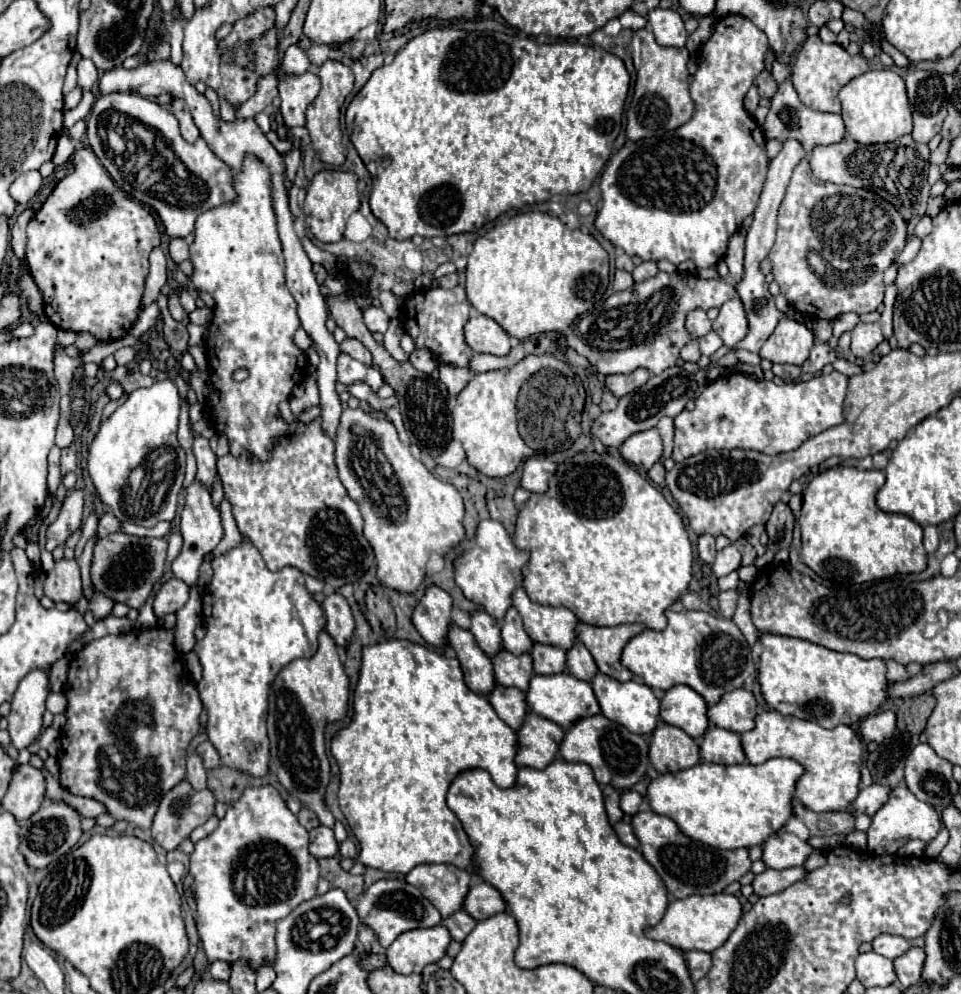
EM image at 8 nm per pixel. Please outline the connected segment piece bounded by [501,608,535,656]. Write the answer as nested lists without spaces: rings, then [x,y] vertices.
[[[509,608],[509,612],[501,620],[501,634],[503,634],[503,648],[515,652],[515,656],[519,656],[519,652],[531,652],[531,644],[535,644],[527,636],[523,620],[519,612],[515,612],[515,608]]]

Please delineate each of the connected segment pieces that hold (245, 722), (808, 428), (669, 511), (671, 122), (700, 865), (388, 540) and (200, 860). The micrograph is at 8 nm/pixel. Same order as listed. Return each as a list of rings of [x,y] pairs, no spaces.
[[[241,542],[237,548],[213,560],[213,578],[203,594],[203,624],[207,634],[193,650],[199,654],[203,666],[203,678],[197,684],[197,690],[207,710],[207,740],[217,748],[223,766],[253,778],[267,776],[271,762],[267,736],[271,680],[275,680],[291,660],[311,658],[317,652],[317,638],[325,630],[325,622],[323,608],[305,588],[305,576],[291,566],[271,572],[251,542]]]
[[[729,372],[723,374],[721,378],[709,382],[703,392],[699,394],[695,408],[689,412],[681,412],[675,416],[675,444],[673,444],[673,460],[683,462],[685,458],[691,458],[699,452],[711,450],[711,448],[745,448],[745,450],[755,450],[763,454],[781,454],[781,452],[791,452],[799,448],[809,436],[815,436],[827,428],[839,426],[843,418],[843,398],[847,390],[847,376],[841,372],[831,372],[823,376],[815,376],[807,382],[797,382],[797,384],[783,384],[777,386],[775,382],[767,380],[753,380],[741,372]]]
[[[577,454],[563,464],[557,466],[555,476],[549,482],[549,490],[545,494],[531,494],[529,502],[521,508],[519,518],[517,518],[517,530],[513,534],[513,542],[519,550],[527,550],[531,554],[529,564],[523,568],[523,588],[531,602],[541,604],[541,606],[563,606],[569,608],[571,612],[577,614],[577,618],[585,624],[591,626],[615,626],[615,624],[633,624],[639,622],[645,628],[661,632],[667,626],[665,610],[671,608],[679,596],[689,588],[691,582],[691,566],[693,566],[693,552],[691,552],[691,542],[687,538],[687,532],[683,528],[681,516],[673,510],[673,506],[665,500],[665,496],[643,476],[639,476],[625,460],[621,460],[615,454]]]
[[[647,28],[637,30],[629,44],[629,54],[633,58],[633,66],[637,70],[633,98],[627,110],[627,138],[629,140],[643,140],[663,136],[679,126],[683,126],[693,116],[693,100],[689,96],[689,82],[687,82],[687,48],[663,48],[655,42],[653,32]]]
[[[637,812],[631,824],[641,842],[645,860],[659,872],[673,898],[687,898],[693,894],[721,894],[731,882],[741,880],[741,876],[751,870],[751,858],[745,848],[723,852],[719,848],[705,846],[685,836],[667,816],[655,812]]]
[[[361,408],[343,410],[341,424],[337,430],[337,468],[339,478],[345,484],[349,496],[359,504],[363,520],[365,520],[365,538],[369,540],[375,560],[377,560],[377,578],[383,586],[401,592],[413,594],[425,582],[425,566],[433,554],[447,556],[465,540],[463,528],[463,498],[453,484],[447,484],[435,478],[419,460],[411,456],[407,444],[403,444],[397,436],[397,430],[391,422],[371,418]]]
[[[261,786],[261,788],[249,788],[243,792],[243,796],[227,810],[225,818],[219,822],[217,830],[213,834],[209,834],[207,838],[199,840],[195,844],[195,852],[191,854],[191,866],[189,866],[189,874],[193,876],[193,890],[197,896],[197,930],[199,930],[199,938],[203,942],[207,960],[215,962],[215,960],[225,960],[225,962],[235,962],[235,960],[247,960],[253,968],[259,966],[261,960],[269,958],[271,962],[275,960],[275,932],[277,932],[277,920],[283,920],[285,916],[289,916],[293,912],[293,908],[297,908],[301,902],[309,900],[315,896],[315,886],[319,880],[319,864],[317,858],[313,858],[309,854],[309,832],[297,822],[297,816],[289,812],[289,808],[285,806],[285,802],[281,800],[279,792],[271,786]]]

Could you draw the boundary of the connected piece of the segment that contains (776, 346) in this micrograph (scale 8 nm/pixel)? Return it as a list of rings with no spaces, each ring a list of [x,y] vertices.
[[[781,318],[775,332],[763,344],[759,356],[779,364],[801,366],[807,360],[813,344],[813,334],[805,324]]]

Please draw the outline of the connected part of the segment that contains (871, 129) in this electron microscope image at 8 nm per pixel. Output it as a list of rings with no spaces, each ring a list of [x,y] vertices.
[[[869,70],[853,78],[847,86],[841,88],[839,100],[843,104],[847,136],[859,144],[885,144],[895,142],[905,134],[911,134],[913,120],[907,102],[905,82],[893,70]]]

